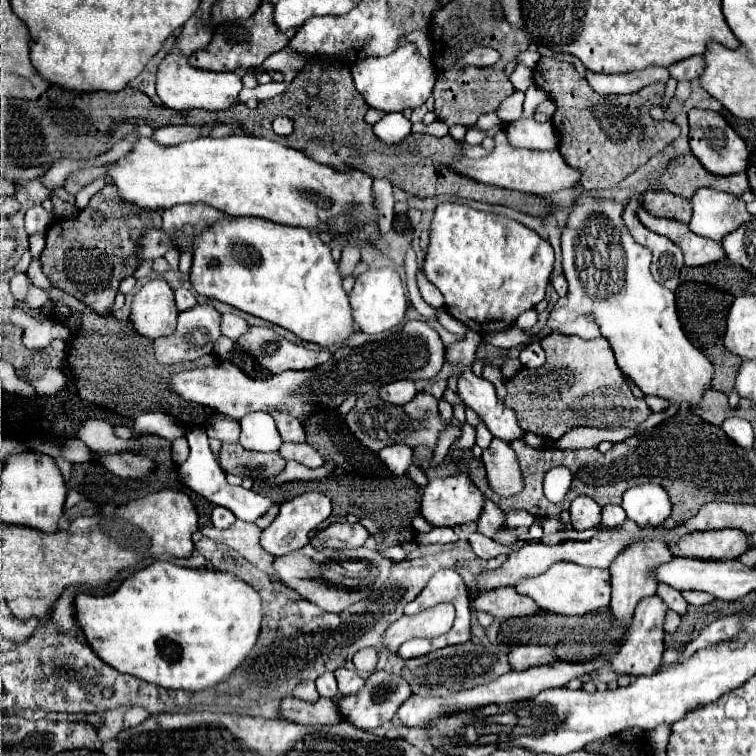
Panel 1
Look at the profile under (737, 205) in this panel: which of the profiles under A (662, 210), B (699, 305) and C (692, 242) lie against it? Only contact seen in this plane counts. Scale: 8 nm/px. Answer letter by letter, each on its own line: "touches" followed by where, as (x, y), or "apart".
A: touches (691, 211)
B: apart
C: touches (701, 235)

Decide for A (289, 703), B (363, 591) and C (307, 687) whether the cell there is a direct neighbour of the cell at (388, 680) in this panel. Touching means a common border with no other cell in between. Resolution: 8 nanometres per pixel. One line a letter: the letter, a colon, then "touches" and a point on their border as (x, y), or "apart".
A: touches (338, 710)
B: apart
C: apart

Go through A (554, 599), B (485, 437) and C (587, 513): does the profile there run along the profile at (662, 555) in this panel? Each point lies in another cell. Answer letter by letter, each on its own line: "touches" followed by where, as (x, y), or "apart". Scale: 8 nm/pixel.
A: touches (611, 587)
B: apart
C: apart

